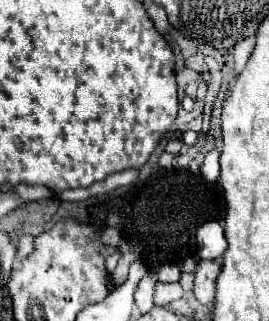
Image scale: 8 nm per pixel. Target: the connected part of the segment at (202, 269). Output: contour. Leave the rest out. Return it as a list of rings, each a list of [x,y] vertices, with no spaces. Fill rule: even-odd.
[[[201,256],[199,258],[201,262],[197,264],[197,270],[195,270],[193,292],[195,292],[195,296],[201,304],[209,304],[215,298],[215,280],[221,272],[223,256],[219,260],[207,260],[207,258],[201,258]]]

